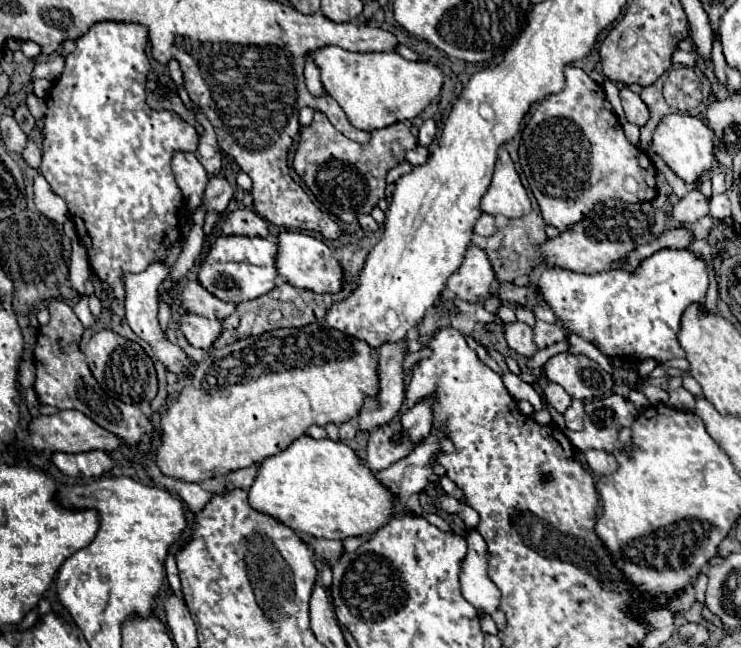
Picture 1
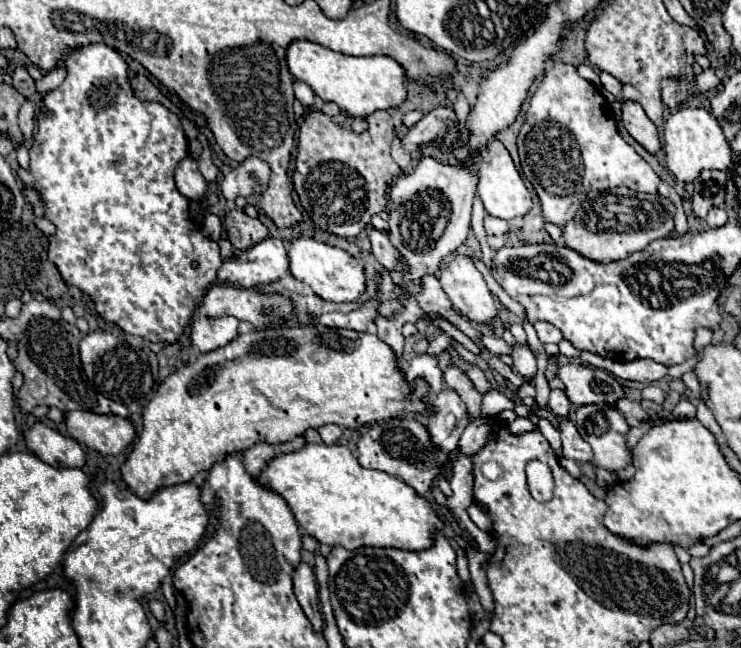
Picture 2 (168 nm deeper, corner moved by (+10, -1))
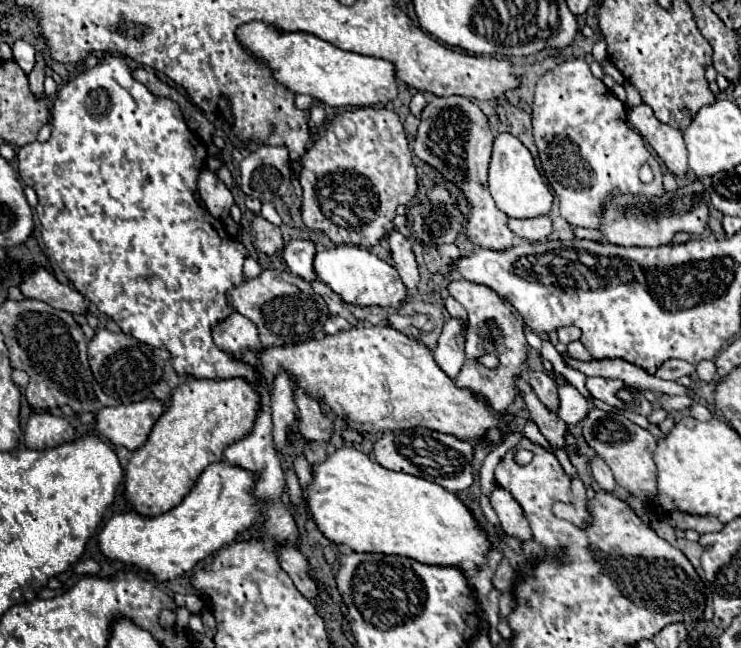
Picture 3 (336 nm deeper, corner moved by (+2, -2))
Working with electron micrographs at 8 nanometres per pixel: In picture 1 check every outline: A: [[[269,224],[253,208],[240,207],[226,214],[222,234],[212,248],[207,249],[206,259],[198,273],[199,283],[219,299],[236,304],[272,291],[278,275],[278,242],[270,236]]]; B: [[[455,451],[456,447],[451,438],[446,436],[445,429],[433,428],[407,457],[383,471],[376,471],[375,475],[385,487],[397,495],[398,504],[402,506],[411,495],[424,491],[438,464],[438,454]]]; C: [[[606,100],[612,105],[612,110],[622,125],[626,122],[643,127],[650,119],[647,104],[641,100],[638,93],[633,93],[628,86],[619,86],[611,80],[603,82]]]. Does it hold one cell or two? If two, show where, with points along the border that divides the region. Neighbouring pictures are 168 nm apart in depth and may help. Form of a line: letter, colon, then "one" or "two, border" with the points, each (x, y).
A: two, border (222, 234), (246, 236), (270, 237)
B: one
C: two, border (620, 87), (619, 98), (622, 103), (624, 117), (628, 121)

